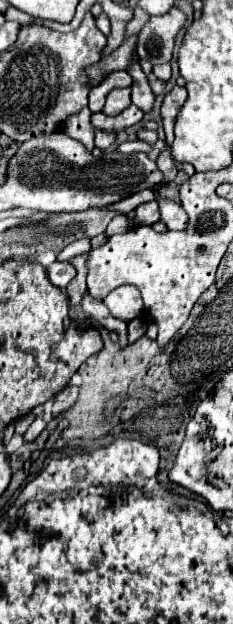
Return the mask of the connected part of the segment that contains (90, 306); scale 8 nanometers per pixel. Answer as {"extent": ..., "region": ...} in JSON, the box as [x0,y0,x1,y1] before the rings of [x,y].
{"extent":[82,292,127,346],"region":[[[86,292],[82,299],[82,310],[85,317],[93,324],[105,326],[105,329],[109,332],[119,332],[121,344],[123,344],[123,346],[127,344],[127,324],[121,322],[121,320],[117,320],[117,318],[113,318],[103,301],[94,299]]]}

